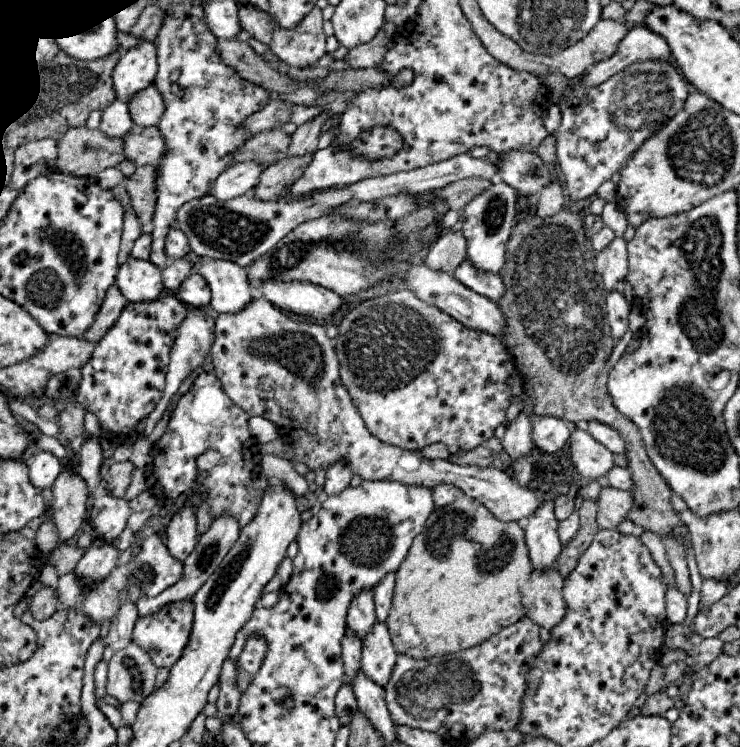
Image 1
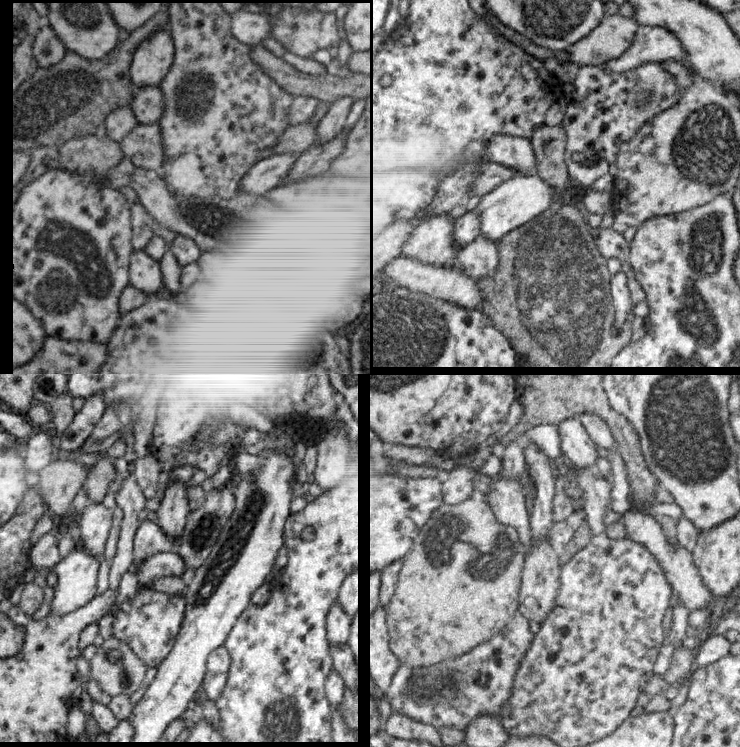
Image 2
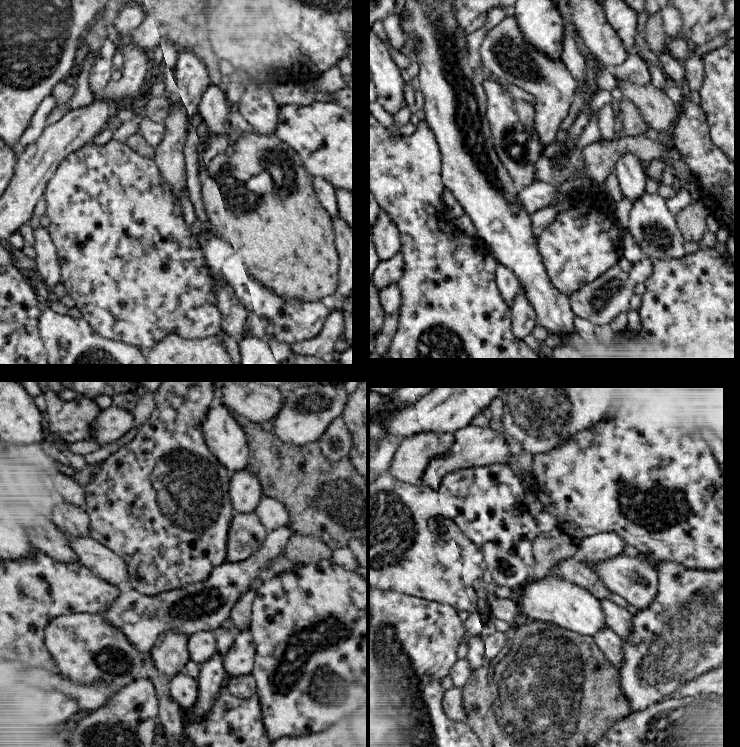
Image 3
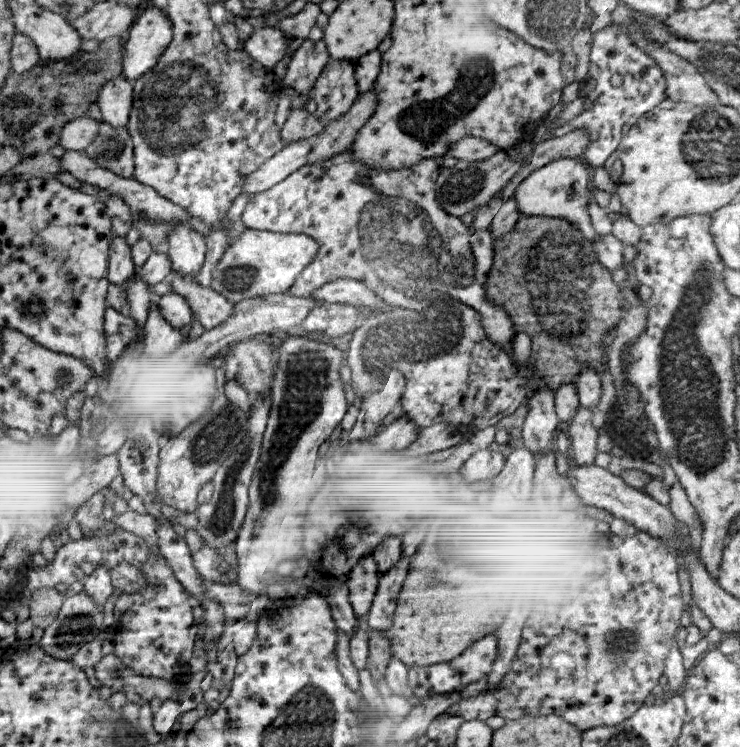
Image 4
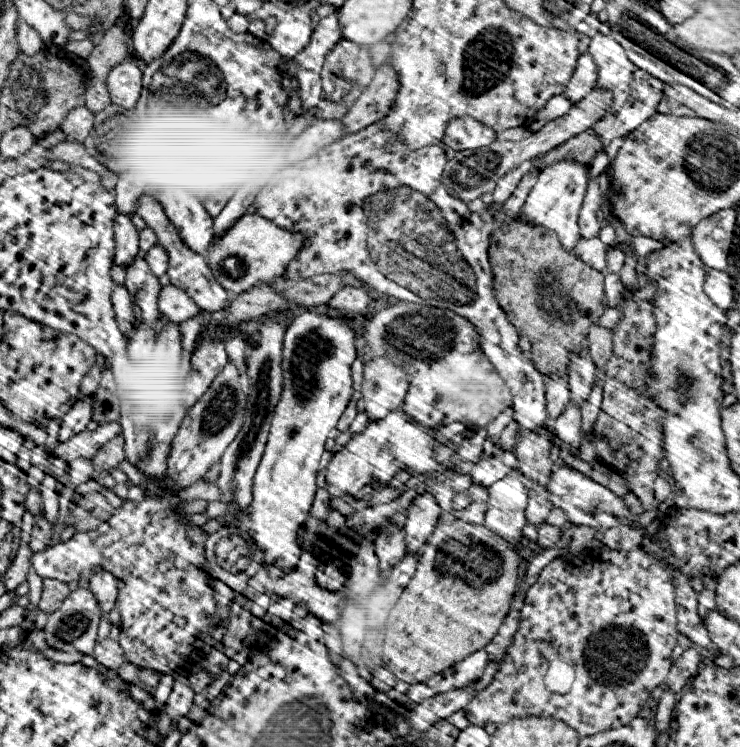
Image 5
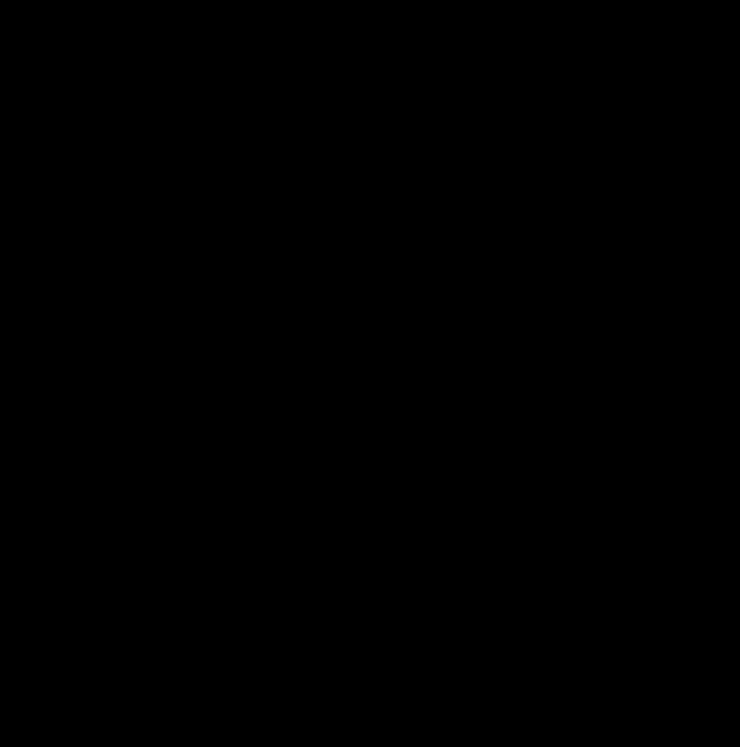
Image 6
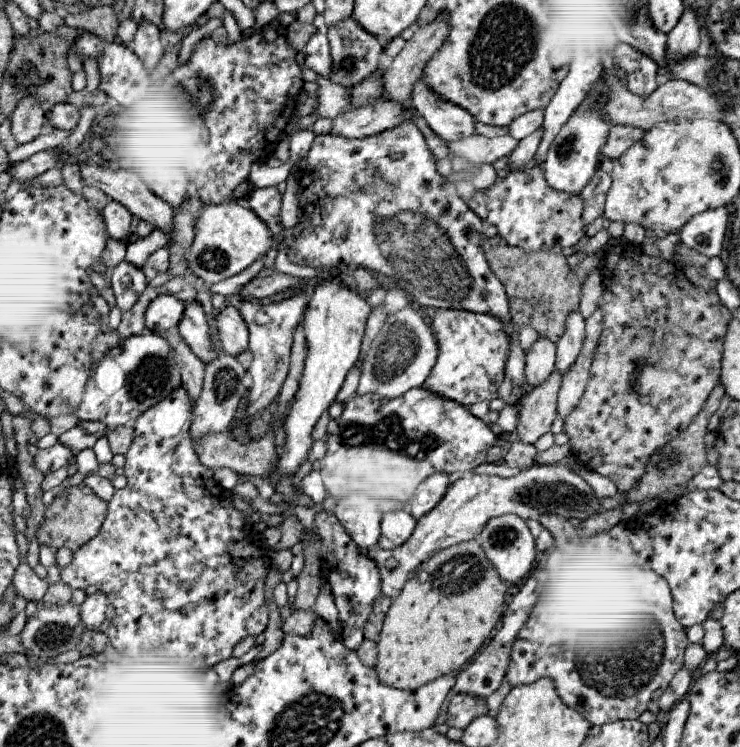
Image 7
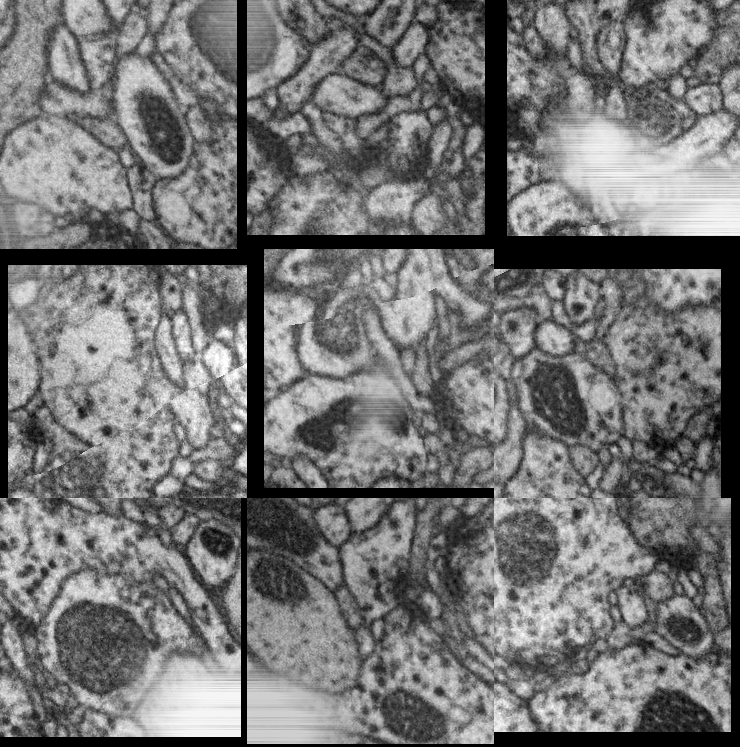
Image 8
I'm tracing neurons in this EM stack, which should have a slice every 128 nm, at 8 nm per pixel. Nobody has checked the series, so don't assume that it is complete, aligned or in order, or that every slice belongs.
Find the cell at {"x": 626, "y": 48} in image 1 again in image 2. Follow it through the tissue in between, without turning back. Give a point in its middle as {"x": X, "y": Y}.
{"x": 653, "y": 44}

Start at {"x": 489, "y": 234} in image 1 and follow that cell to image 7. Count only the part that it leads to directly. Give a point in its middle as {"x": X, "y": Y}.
{"x": 575, "y": 154}

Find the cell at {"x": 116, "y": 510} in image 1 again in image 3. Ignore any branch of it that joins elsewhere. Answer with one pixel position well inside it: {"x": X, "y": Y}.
{"x": 632, "y": 181}

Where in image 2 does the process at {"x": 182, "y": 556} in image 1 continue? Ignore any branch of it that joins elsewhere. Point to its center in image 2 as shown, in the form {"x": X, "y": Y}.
{"x": 174, "y": 511}

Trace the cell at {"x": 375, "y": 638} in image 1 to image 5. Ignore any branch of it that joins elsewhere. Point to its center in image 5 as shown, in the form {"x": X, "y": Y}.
{"x": 392, "y": 583}

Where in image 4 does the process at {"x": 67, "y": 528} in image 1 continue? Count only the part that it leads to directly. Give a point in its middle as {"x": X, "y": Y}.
{"x": 97, "y": 476}

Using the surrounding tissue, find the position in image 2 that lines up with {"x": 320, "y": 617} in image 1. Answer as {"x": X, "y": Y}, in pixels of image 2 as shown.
{"x": 307, "y": 612}

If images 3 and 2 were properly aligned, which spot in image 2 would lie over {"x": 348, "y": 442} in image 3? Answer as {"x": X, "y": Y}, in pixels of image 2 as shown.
{"x": 34, "y": 49}

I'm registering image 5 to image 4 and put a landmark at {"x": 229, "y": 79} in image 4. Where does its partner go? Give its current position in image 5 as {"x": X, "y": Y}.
{"x": 236, "y": 68}

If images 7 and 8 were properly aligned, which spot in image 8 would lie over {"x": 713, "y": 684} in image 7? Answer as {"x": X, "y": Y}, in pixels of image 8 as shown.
{"x": 9, "y": 678}

